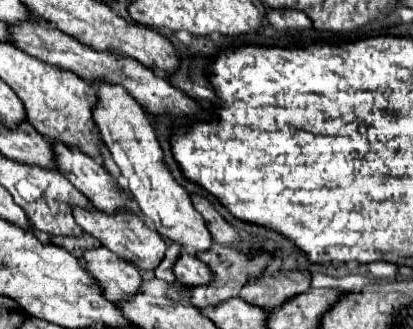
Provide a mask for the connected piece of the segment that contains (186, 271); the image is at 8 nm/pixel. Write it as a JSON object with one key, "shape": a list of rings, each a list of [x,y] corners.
{"shape":[[[181,250],[181,254],[177,256],[177,260],[173,264],[173,274],[175,274],[177,282],[181,282],[185,286],[199,286],[199,284],[211,282],[211,272],[209,272],[207,264],[203,264],[197,256],[187,254],[185,250]]]}

